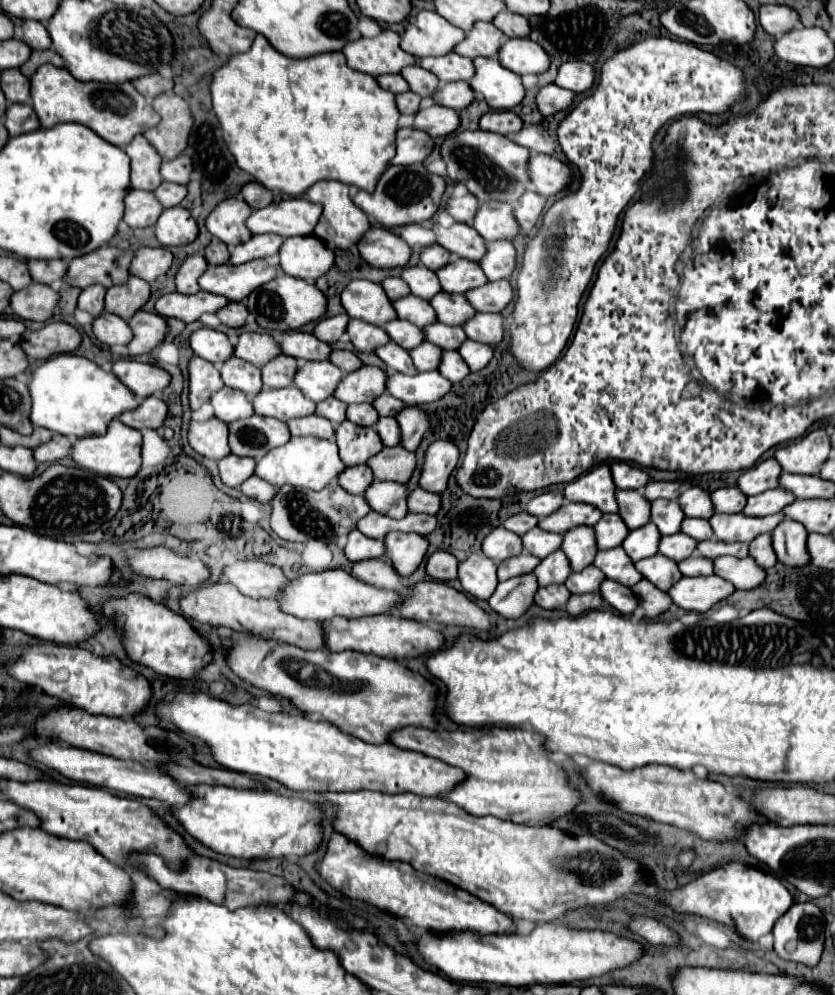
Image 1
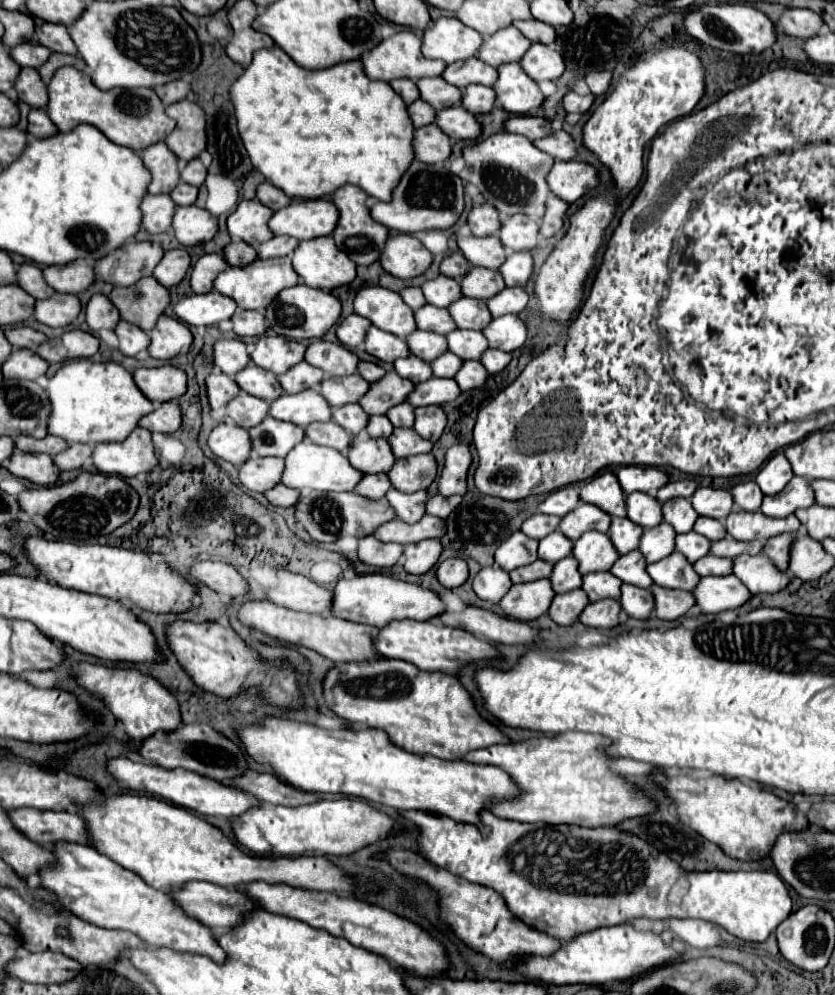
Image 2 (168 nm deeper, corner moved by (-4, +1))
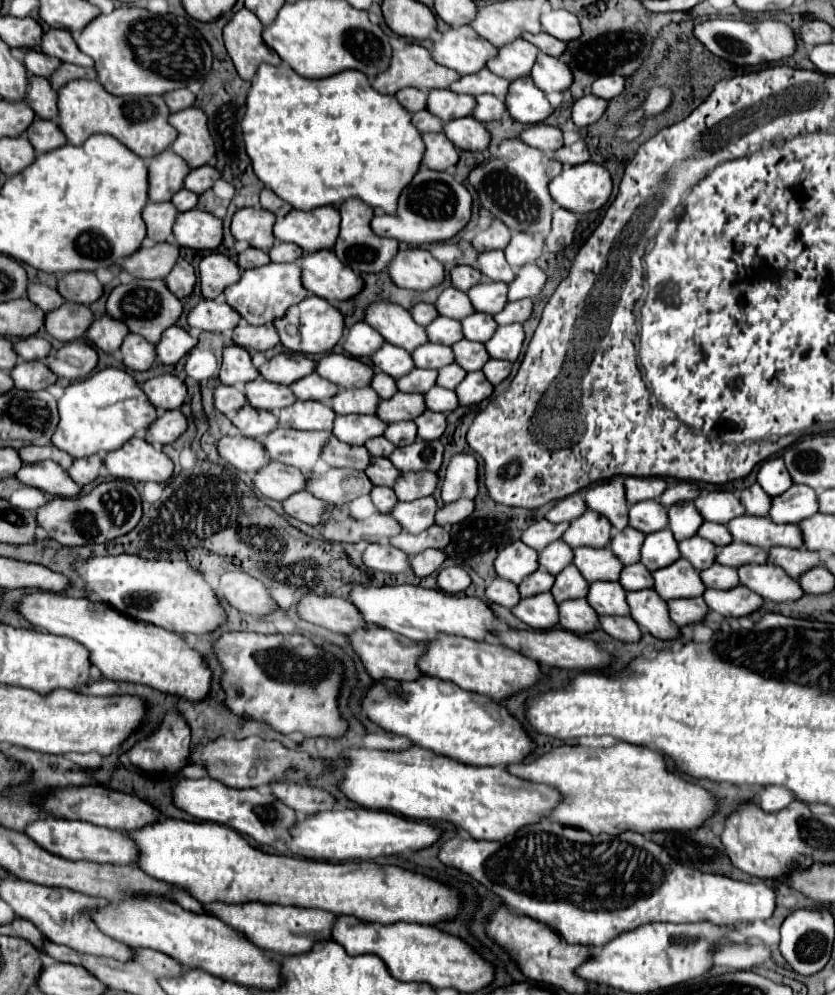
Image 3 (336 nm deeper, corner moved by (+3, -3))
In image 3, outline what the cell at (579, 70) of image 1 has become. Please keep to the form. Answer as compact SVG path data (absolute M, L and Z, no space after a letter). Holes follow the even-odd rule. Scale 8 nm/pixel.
M604 75L592 83L592 95L602 99L612 99L620 95L624 89L624 77L620 75Z

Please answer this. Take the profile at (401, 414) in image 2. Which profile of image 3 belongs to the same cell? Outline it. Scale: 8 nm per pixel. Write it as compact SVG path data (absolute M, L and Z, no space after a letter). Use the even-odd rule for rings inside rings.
M402 421L402 423L388 423L384 437L392 441L396 447L410 445L416 439L416 425L414 421Z

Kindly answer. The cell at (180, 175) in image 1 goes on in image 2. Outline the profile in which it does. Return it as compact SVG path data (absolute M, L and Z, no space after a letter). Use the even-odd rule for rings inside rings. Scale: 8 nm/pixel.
M201 159L189 161L189 163L183 167L183 171L181 171L181 179L183 179L185 183L189 183L189 185L195 185L195 187L201 187L203 181L205 181L205 177L207 177L207 169L205 169L205 165L201 163Z

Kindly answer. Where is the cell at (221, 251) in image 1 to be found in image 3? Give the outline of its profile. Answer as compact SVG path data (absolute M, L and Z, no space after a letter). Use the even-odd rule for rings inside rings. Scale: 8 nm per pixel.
M248 247L248 249L244 249L242 253L236 255L236 263L238 263L240 269L254 269L254 267L260 267L260 265L270 263L270 257L262 249Z

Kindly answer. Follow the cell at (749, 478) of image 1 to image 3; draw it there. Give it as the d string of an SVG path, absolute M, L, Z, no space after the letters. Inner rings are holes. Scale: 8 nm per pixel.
M780 457L768 459L768 461L762 463L762 467L758 471L758 485L770 497L782 495L786 489L790 489L792 479L790 479L790 473L788 473L788 469L786 469L786 465Z

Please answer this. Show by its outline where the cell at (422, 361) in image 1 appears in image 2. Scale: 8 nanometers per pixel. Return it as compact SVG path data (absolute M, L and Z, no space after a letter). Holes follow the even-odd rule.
M447 351L447 355L437 357L431 367L433 367L433 375L435 377L455 377L457 371L461 369L463 361L457 359L457 355L453 355L451 351Z

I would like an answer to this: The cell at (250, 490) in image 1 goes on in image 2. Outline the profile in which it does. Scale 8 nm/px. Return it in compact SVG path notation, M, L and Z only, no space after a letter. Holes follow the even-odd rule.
M277 485L273 491L267 491L265 497L271 501L271 505L277 505L277 507L295 507L299 503L301 493L297 489L291 489L291 487Z

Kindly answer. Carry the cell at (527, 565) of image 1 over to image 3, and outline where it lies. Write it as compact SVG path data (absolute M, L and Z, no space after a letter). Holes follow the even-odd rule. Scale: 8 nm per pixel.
M540 569L540 571L534 571L532 575L528 575L522 583L518 583L518 591L522 597L530 597L530 595L536 595L542 591L550 591L552 583L554 583L554 575Z

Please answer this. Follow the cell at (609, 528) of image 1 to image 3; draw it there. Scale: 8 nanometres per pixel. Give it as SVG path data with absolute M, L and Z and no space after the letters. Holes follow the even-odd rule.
M626 527L622 531L616 531L612 535L612 541L610 541L610 549L612 553L624 563L624 565L630 565L630 563L638 563L640 561L640 547L644 543L644 533L632 529L632 527Z

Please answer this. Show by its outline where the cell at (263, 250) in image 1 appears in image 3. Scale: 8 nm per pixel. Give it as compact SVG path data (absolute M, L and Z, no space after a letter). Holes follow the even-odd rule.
M276 241L274 247L268 251L268 255L276 263L294 263L302 255L302 249L298 245L294 245L294 243Z

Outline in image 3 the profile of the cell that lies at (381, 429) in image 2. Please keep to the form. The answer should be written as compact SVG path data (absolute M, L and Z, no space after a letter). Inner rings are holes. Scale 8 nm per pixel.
M380 435L378 439L368 439L368 441L366 441L366 449L368 449L372 455L388 457L388 455L394 451L394 445L392 445L384 435Z

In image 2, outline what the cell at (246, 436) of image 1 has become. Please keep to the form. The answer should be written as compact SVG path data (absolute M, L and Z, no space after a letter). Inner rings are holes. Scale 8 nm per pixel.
M265 417L257 427L249 429L253 451L257 455L287 457L287 453L305 439L305 429L293 423Z

